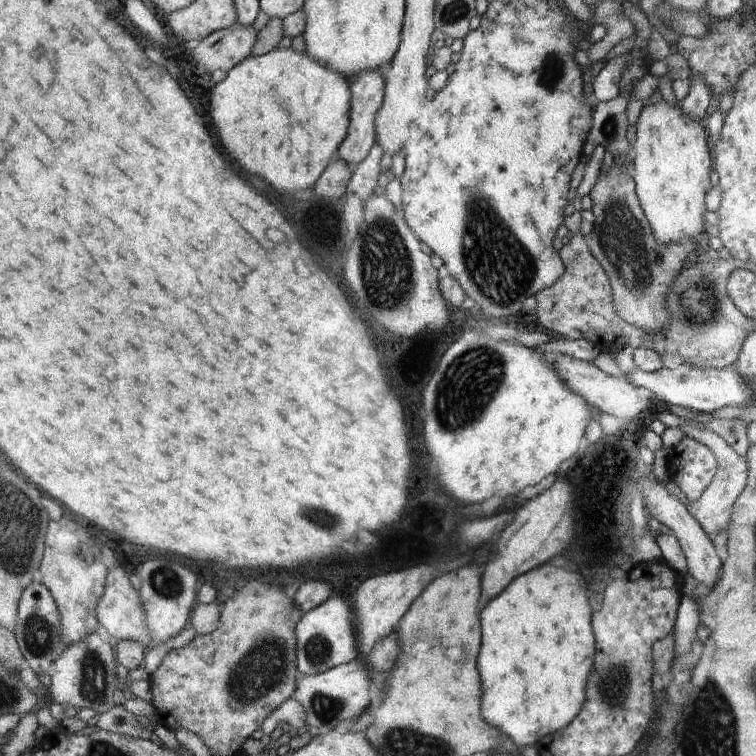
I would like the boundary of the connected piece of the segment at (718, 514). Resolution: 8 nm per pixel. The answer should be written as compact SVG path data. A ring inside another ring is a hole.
M682 420L682 424L679 424L678 427L684 432L686 437L690 437L692 440L698 441L710 449L710 452L712 452L717 460L717 471L712 482L708 485L708 488L702 493L702 496L694 502L685 494L680 494L680 490L676 490L674 484L668 486L666 483L665 486L678 497L678 500L682 501L682 504L686 505L690 514L694 516L698 524L702 526L707 534L727 530L730 524L732 507L747 485L747 460L739 456L734 449L732 449L731 444L726 441L725 437L720 437L710 429L699 429L695 425L692 425L690 420Z

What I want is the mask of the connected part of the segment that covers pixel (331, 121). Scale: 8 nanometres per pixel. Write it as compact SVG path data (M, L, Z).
M274 49L265 55L245 58L231 68L210 94L210 116L218 130L224 150L236 160L244 172L262 178L280 194L294 194L314 186L328 163L337 154L338 145L350 122L350 80L311 59L305 52Z

